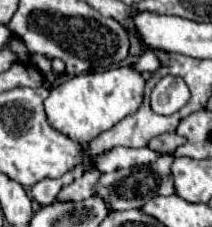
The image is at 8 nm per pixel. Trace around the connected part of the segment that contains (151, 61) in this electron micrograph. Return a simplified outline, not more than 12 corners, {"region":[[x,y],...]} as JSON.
{"region":[[147,51],[133,63],[137,73],[153,73],[159,67],[159,59]]}

